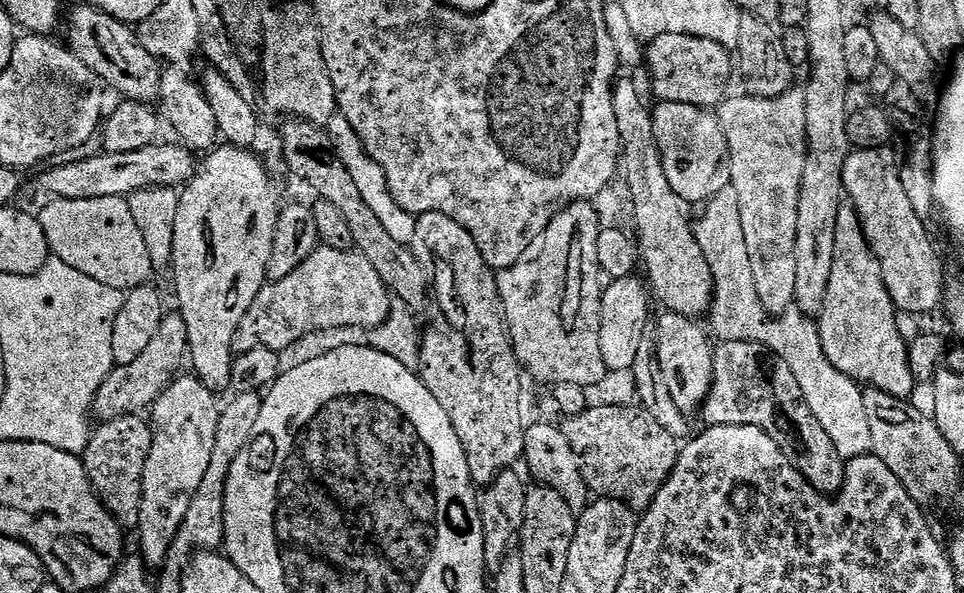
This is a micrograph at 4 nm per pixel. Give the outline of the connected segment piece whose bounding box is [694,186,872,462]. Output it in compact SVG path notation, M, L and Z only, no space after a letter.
M731 186L722 190L714 199L703 205L704 213L700 221L695 221L694 227L698 246L702 246L702 254L706 254L706 262L710 262L712 271L712 328L710 332L720 342L754 342L764 344L778 358L790 366L794 378L798 378L798 386L802 386L802 394L806 398L806 406L818 418L818 423L830 434L838 454L847 462L866 456L872 452L872 435L870 434L870 421L866 418L866 402L864 401L864 388L851 380L830 358L826 356L826 350L822 348L819 323L811 316L805 316L799 310L783 312L781 316L771 317L762 306L762 298L758 298L758 290L754 286L754 270L750 266L750 253L746 251L746 234L742 234L742 214L738 210L738 194Z

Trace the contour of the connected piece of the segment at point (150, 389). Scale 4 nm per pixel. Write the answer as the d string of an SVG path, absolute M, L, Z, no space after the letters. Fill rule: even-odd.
M169 311L162 318L162 326L158 326L154 339L146 345L146 351L134 362L115 365L112 373L106 378L106 382L102 382L92 407L95 419L103 422L123 416L134 416L151 409L156 399L171 386L172 381L183 369L180 367L186 364L188 359L186 322L180 316L179 311Z

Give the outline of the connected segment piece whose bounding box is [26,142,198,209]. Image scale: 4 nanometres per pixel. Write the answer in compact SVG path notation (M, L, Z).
M157 142L146 146L142 150L130 150L130 154L110 154L109 152L101 152L94 158L83 159L82 162L71 163L70 166L58 166L57 168L49 167L41 176L36 176L32 180L32 185L27 185L28 200L32 204L36 204L37 209L47 208L50 202L55 200L81 200L82 198L125 198L132 196L138 190L146 190L147 188L176 188L183 186L197 175L198 160L189 149L185 148L179 142L171 142L172 144L163 144Z

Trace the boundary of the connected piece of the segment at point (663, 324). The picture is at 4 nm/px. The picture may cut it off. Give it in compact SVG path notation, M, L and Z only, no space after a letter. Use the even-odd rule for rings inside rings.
M665 311L660 321L655 321L654 331L657 338L658 359L662 364L663 377L666 378L670 395L678 409L692 414L696 408L703 409L704 400L712 388L714 374L713 341L709 333L699 328L697 321L690 316Z

